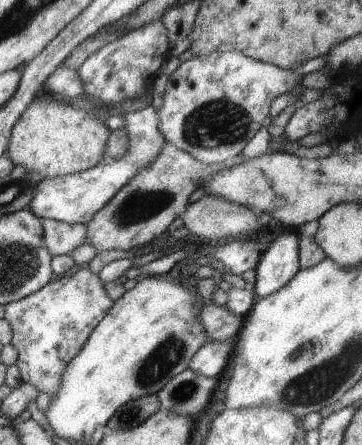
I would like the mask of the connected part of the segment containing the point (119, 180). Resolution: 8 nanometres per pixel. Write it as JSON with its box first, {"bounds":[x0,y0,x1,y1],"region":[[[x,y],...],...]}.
{"bounds":[28,105,165,224],"region":[[[149,105],[142,111],[130,111],[126,116],[129,136],[128,152],[116,162],[101,162],[87,171],[42,179],[33,192],[28,210],[44,219],[87,224],[92,217],[118,192],[137,172],[152,162],[162,150],[165,138],[159,127],[157,110]]]}

